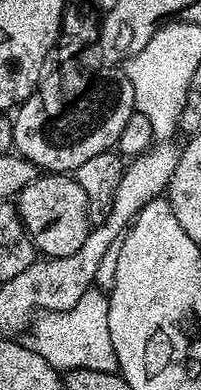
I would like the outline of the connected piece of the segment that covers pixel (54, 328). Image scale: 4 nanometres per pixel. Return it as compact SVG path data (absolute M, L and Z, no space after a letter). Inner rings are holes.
M103 290L87 291L68 311L46 311L35 316L31 324L33 351L42 356L47 363L63 373L74 369L96 369L116 371L114 341L110 341L108 324L108 295Z

